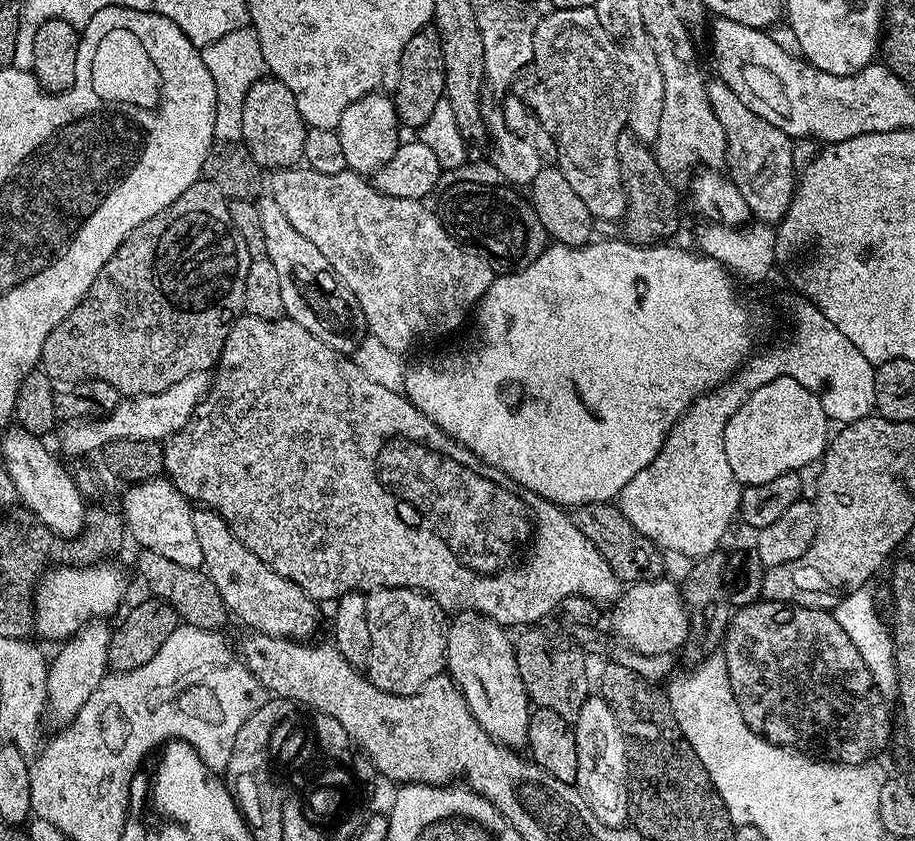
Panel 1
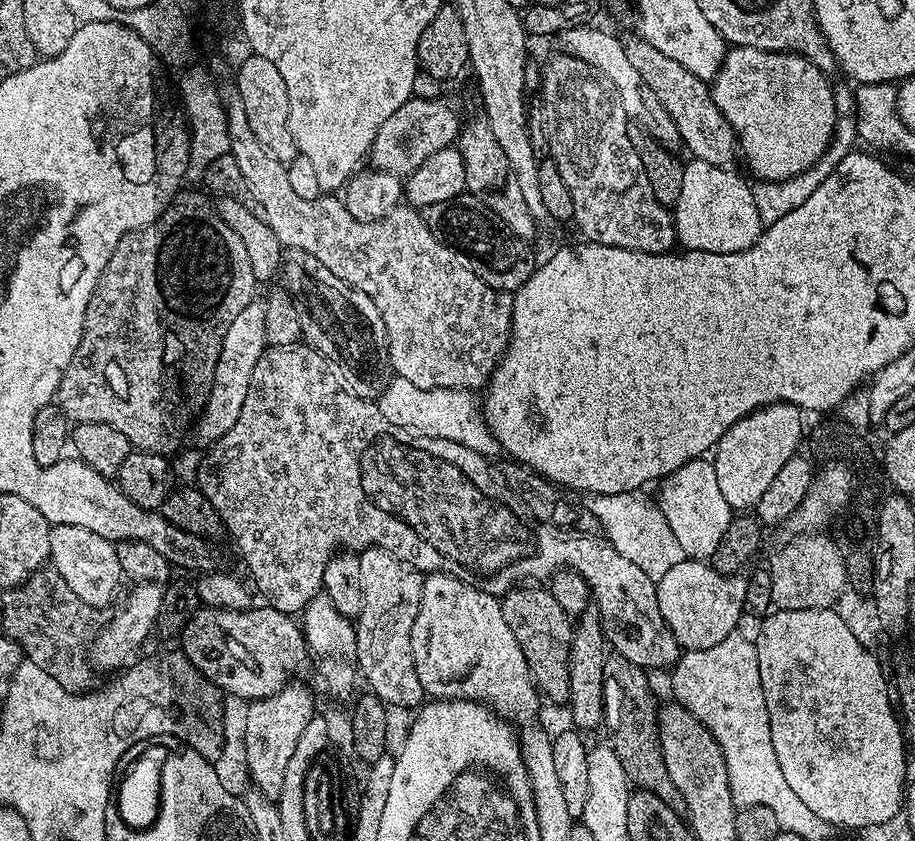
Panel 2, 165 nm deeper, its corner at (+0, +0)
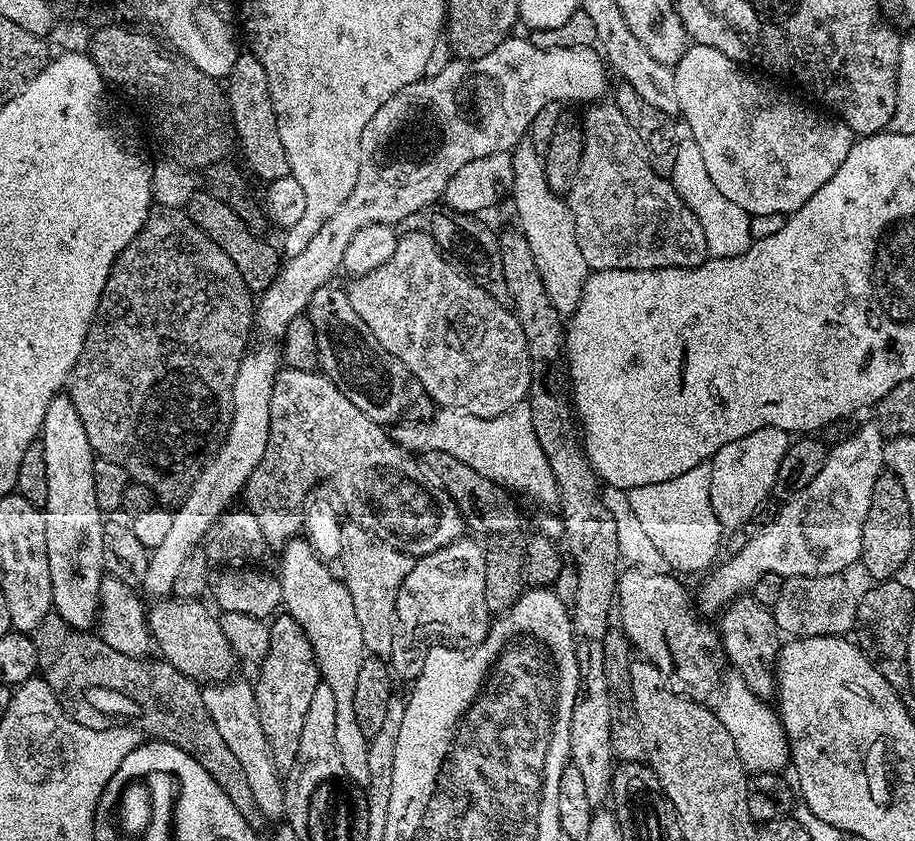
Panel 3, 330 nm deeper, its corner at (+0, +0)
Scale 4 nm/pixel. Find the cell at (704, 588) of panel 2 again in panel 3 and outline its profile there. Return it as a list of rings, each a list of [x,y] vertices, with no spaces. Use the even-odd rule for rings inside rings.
[[[868,422],[857,430],[853,436],[845,438],[841,444],[832,444],[826,466],[818,470],[818,478],[806,486],[797,496],[785,500],[779,505],[774,519],[761,523],[757,532],[741,546],[728,561],[717,563],[703,577],[700,589],[694,592],[694,603],[704,618],[716,618],[738,596],[751,593],[754,582],[762,578],[762,574],[778,574],[785,578],[790,576],[839,576],[847,573],[847,568],[860,559],[862,550],[862,526],[866,522],[866,514],[870,510],[870,494],[874,490],[874,482],[878,482],[884,466],[884,442],[875,423]]]

